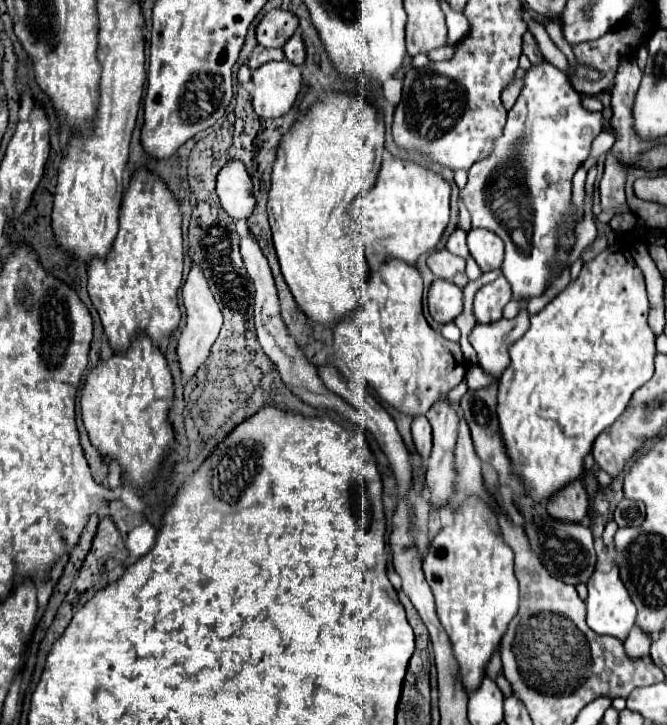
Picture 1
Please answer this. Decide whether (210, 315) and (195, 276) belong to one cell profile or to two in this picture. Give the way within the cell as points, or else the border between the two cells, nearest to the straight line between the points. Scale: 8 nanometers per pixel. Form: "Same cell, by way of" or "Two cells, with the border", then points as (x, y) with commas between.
Same cell, by way of (198, 296)

